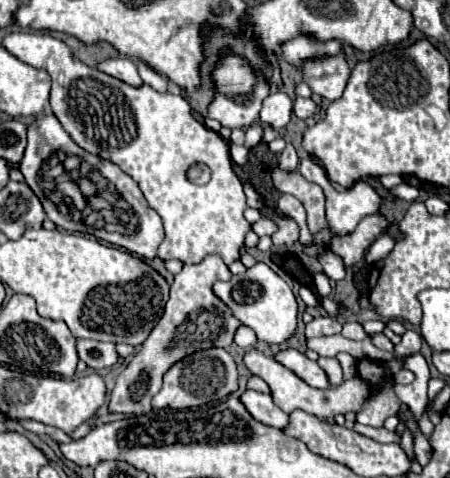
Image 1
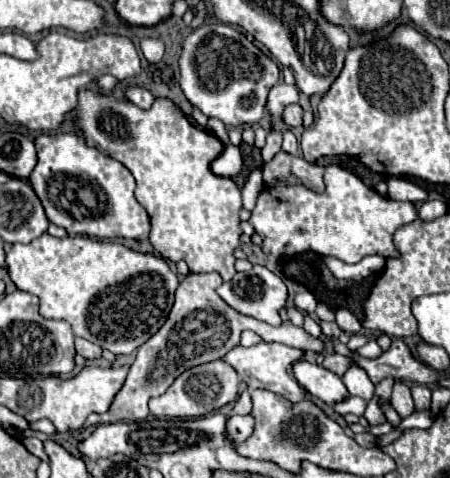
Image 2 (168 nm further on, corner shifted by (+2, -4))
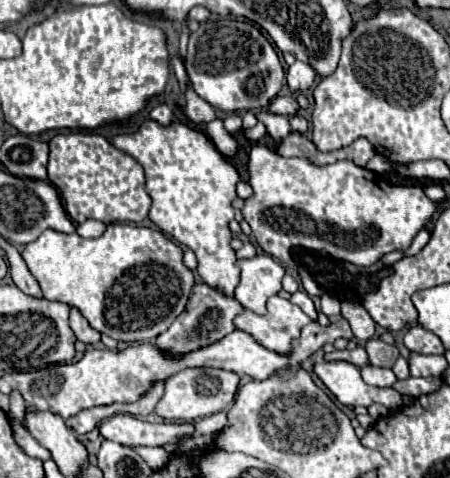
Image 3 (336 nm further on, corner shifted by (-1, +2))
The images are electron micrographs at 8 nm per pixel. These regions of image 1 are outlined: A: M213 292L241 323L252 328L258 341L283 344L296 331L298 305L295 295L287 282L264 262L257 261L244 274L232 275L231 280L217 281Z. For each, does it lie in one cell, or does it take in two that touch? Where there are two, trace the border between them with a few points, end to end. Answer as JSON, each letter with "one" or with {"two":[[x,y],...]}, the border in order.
{"A":"one"}

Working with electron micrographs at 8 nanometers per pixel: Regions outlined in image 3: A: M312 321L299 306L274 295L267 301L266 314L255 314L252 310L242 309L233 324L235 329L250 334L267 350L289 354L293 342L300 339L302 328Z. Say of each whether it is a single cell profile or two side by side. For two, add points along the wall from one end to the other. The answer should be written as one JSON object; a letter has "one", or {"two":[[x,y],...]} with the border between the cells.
{"A":"one"}

